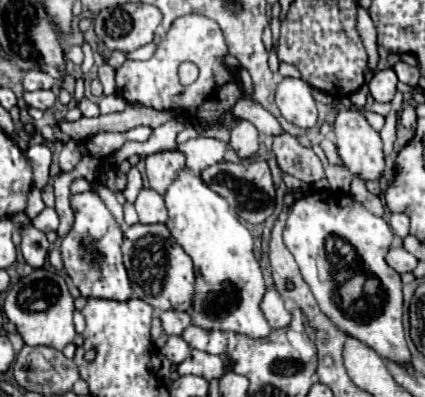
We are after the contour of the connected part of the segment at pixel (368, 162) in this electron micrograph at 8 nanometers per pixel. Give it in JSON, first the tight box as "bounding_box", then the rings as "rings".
{"bounding_box":[335,108,385,180],"rings":[[[341,108],[335,122],[335,144],[343,164],[363,180],[379,180],[385,170],[379,132],[375,132],[359,110]]]}

